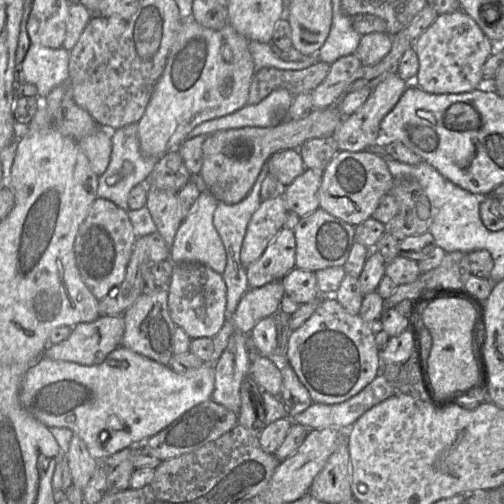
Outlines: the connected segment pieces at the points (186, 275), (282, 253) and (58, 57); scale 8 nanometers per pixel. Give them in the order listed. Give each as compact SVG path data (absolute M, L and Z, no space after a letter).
M174 263L168 291L168 307L175 325L182 328L192 340L213 338L219 333L225 323L226 303L226 284L221 274L202 263Z
M282 228L263 254L246 267L249 288L259 288L281 280L295 267L296 240L294 231Z
M30 44L17 83L31 83L37 88L37 96L45 98L53 88L67 83L69 79L69 51L63 47L50 48Z

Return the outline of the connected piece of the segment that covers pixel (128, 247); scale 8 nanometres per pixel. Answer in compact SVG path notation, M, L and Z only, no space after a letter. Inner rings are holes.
M105 198L94 200L76 235L74 253L83 282L99 301L123 282L136 238L127 211Z

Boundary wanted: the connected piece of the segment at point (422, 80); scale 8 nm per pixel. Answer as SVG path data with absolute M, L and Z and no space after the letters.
M457 10L453 13L446 13L446 14L439 14L437 15L434 22L429 26L428 29L426 29L423 34L421 34L412 44L412 48L417 54L418 61L419 61L419 69L417 76L413 80L412 83L421 88L423 91L430 93L430 94L458 94L458 93L465 93L470 92L472 90L475 90L480 85L487 86L488 84L482 83L482 68L484 66L484 63L488 59L490 55L492 55L496 49L497 46L495 46L489 38L484 34L484 32L480 29L480 27L477 25L477 23L465 12L462 10Z

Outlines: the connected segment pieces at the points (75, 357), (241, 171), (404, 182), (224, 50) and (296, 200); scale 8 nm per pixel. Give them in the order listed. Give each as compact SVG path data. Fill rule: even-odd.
M123 315L100 316L93 322L79 323L71 329L66 340L49 344L43 355L85 366L98 365L121 346L125 321Z
M332 105L314 109L299 120L285 120L275 127L226 129L207 135L202 146L203 163L200 171L206 190L220 202L239 203L249 194L262 167L274 153L299 149L310 139L331 136L343 119L338 105Z
M394 177L389 194L397 201L398 213L385 224L386 233L400 242L429 231L432 224L430 202L414 178Z
M184 18L169 52L163 73L139 122L138 139L146 156L162 157L177 149L199 124L232 114L248 104L254 77L249 40L229 23L220 30Z
M306 168L284 188L282 196L288 211L304 217L320 207L318 191L322 183L322 173L321 170Z

